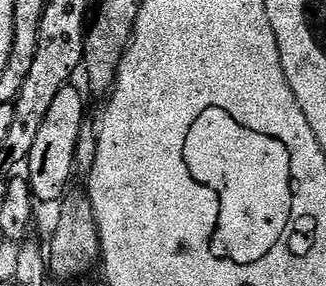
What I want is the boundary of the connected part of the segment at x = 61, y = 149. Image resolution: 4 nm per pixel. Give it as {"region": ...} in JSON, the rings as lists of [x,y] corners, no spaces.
{"region":[[[71,85],[56,93],[52,106],[48,108],[48,114],[40,125],[36,142],[32,144],[32,153],[28,160],[28,178],[34,198],[39,204],[57,204],[71,190],[70,178],[76,175],[76,141],[80,141],[82,128],[88,123],[86,103],[76,87]]]}

